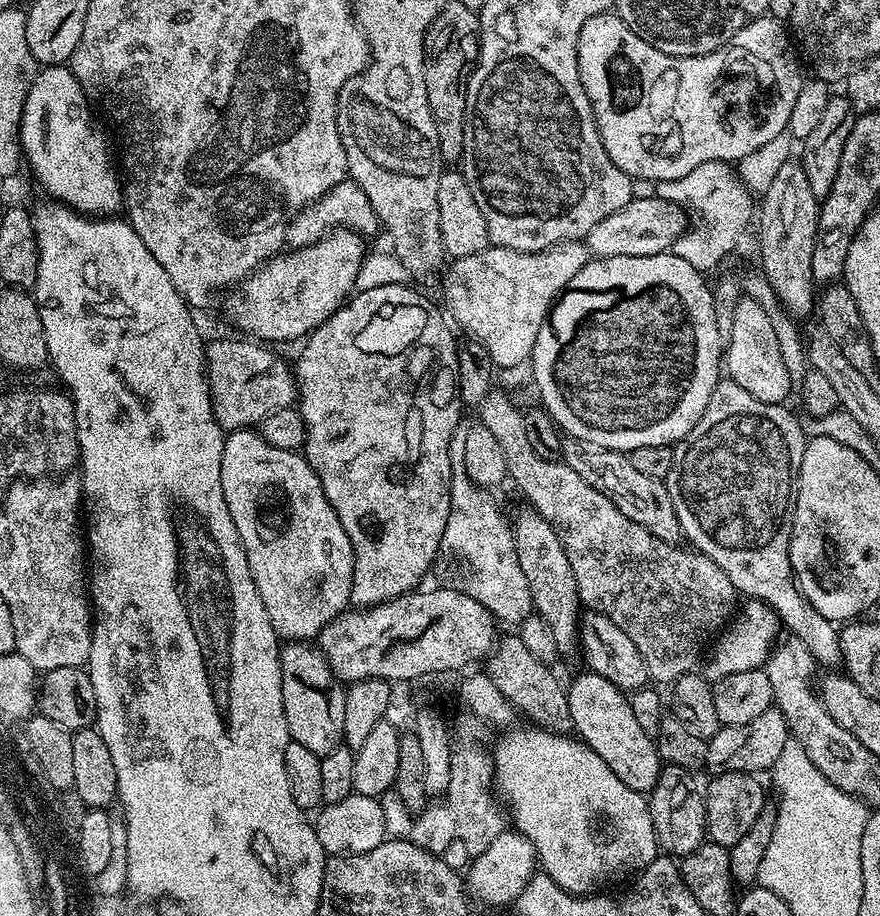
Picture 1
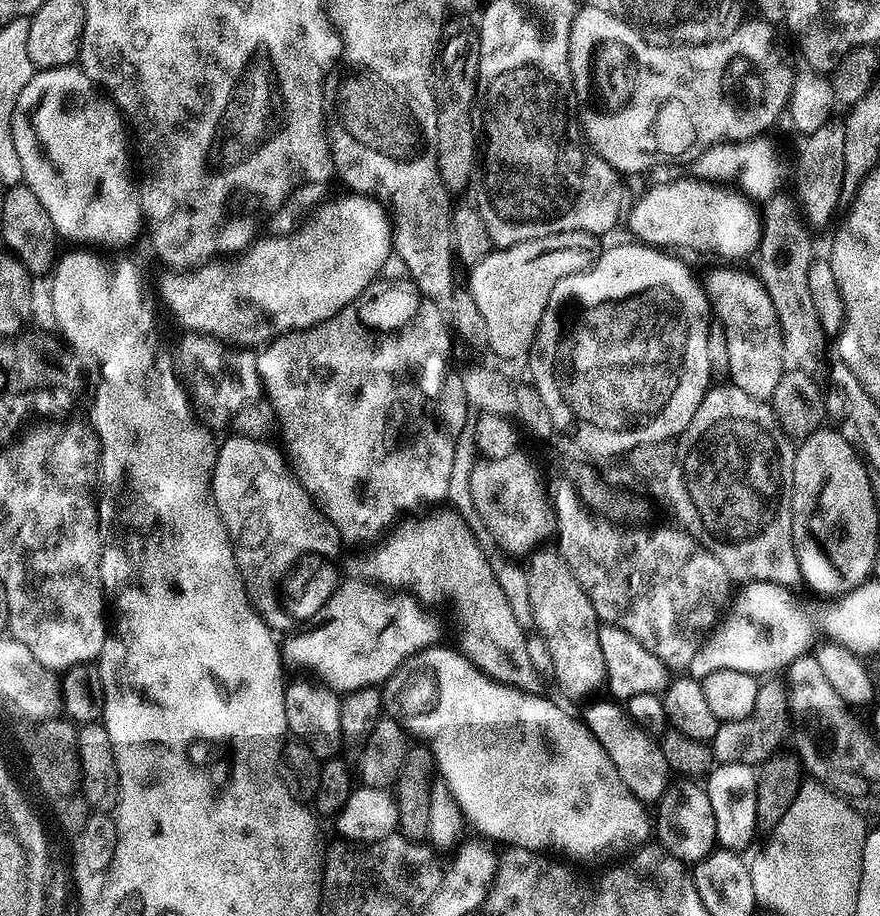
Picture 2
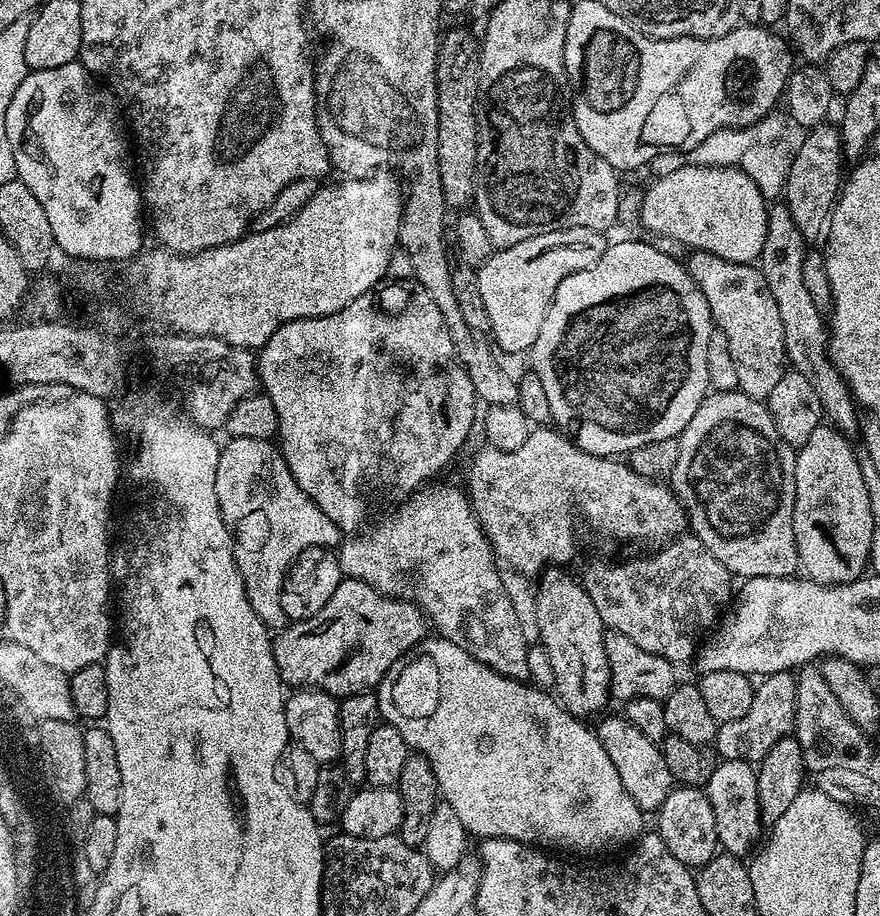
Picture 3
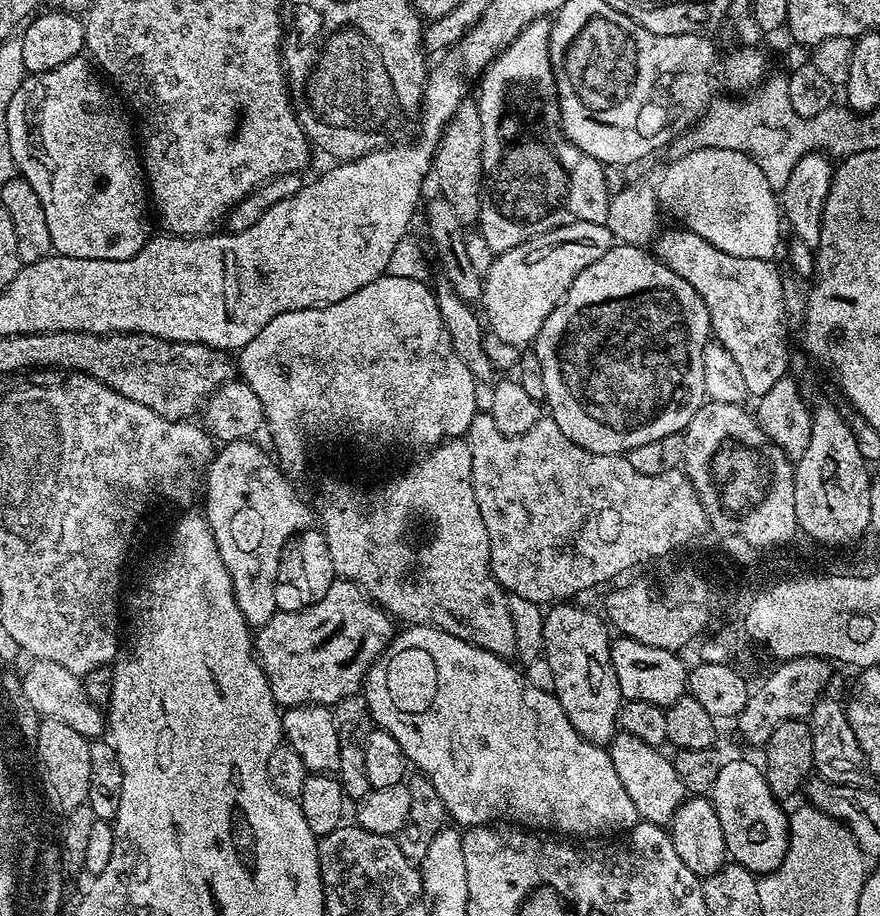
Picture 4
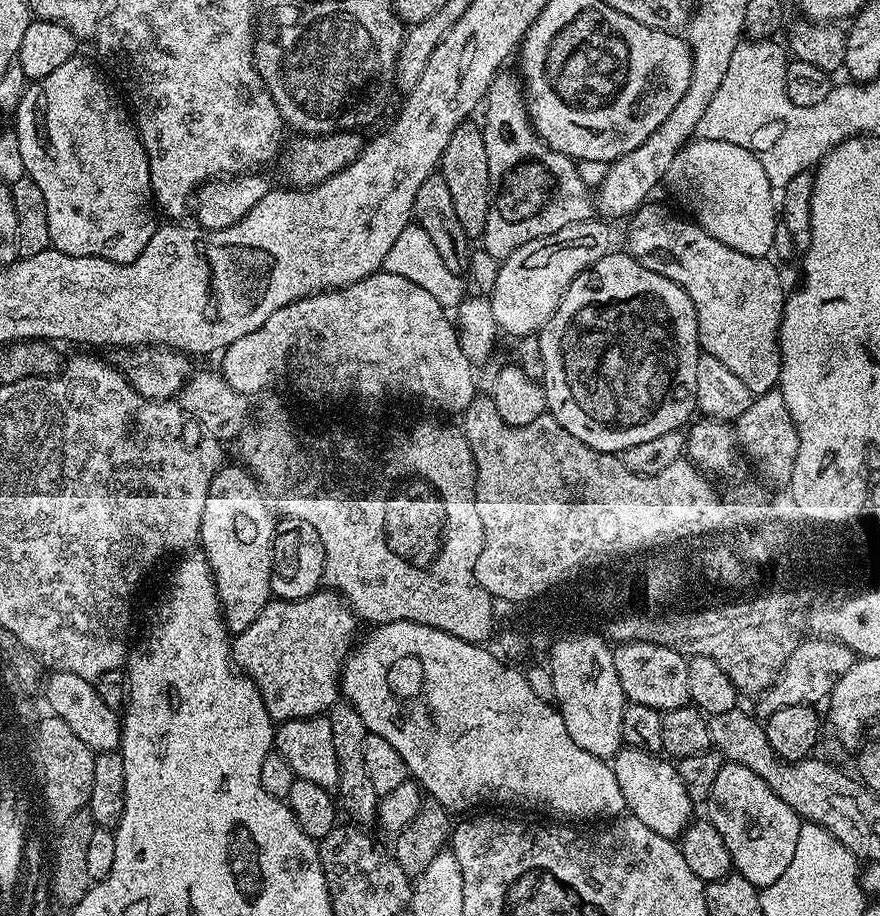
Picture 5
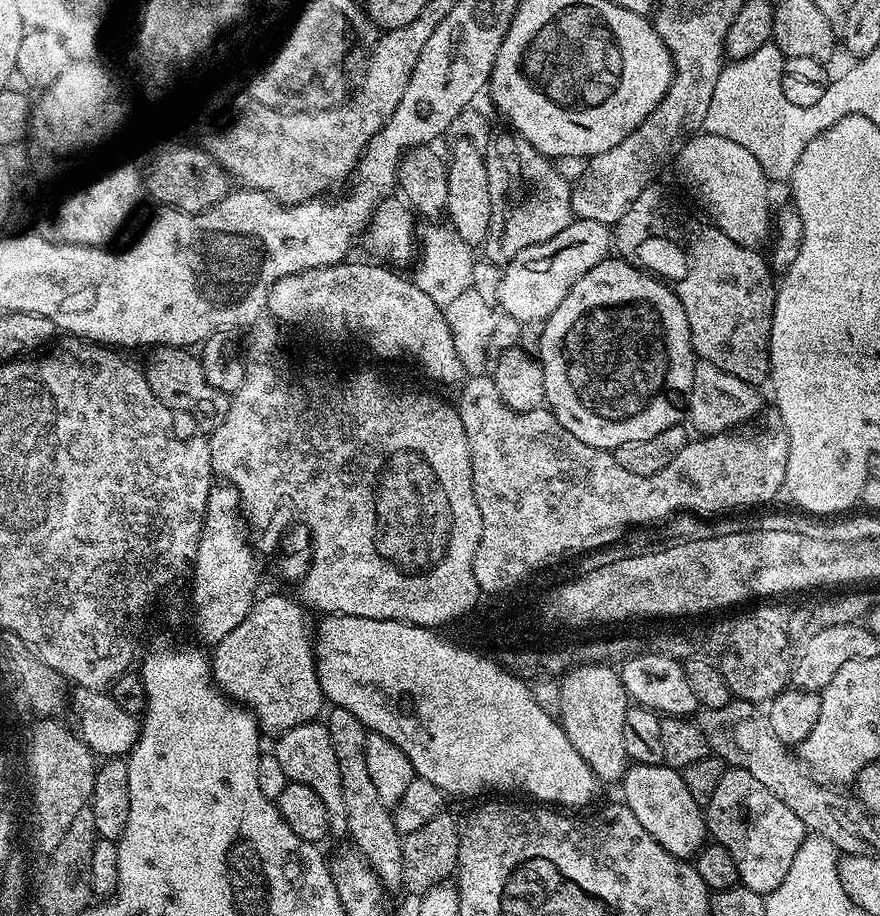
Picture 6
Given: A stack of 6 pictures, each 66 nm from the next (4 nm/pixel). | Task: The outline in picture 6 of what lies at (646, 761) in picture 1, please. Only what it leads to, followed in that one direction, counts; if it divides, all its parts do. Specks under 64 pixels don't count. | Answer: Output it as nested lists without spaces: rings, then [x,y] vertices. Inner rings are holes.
[[[633,763],[624,773],[623,803],[642,822],[643,828],[669,854],[677,858],[692,858],[703,849],[709,835],[705,813],[698,802],[694,802],[694,794],[686,790],[683,775],[667,764]]]

